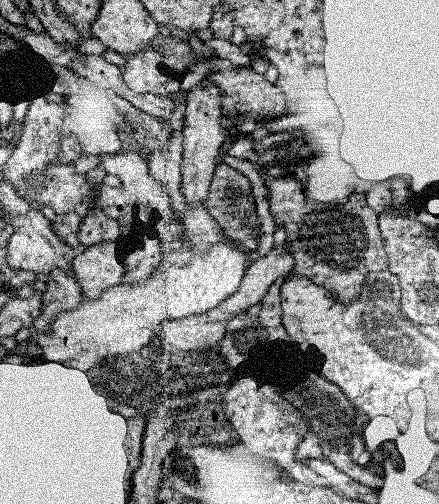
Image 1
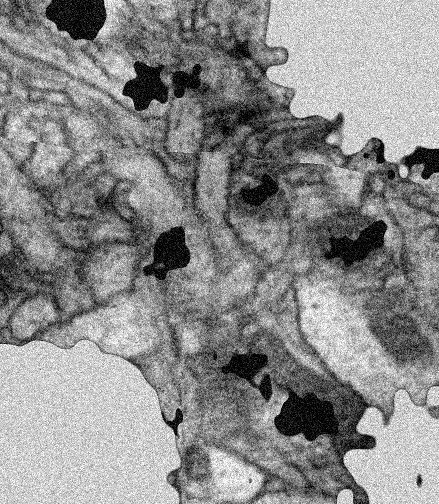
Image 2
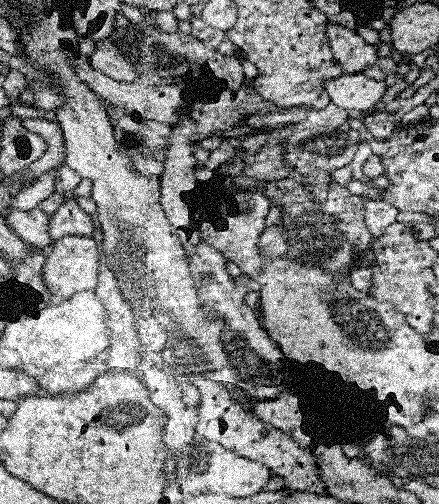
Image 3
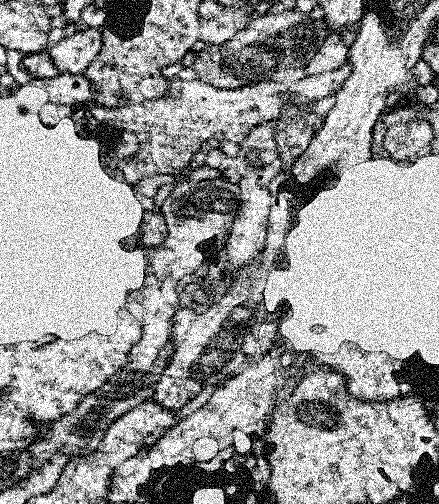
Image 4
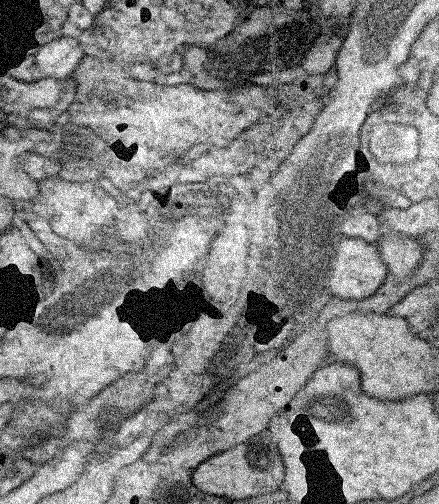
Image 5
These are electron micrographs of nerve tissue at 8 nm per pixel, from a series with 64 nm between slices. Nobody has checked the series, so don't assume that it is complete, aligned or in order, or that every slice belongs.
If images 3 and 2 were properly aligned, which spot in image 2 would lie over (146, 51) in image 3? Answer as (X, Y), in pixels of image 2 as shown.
(148, 48)

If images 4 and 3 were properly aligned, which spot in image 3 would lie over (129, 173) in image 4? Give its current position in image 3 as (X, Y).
(304, 175)

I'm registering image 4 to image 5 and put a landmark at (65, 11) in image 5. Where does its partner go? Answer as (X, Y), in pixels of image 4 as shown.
(78, 8)

